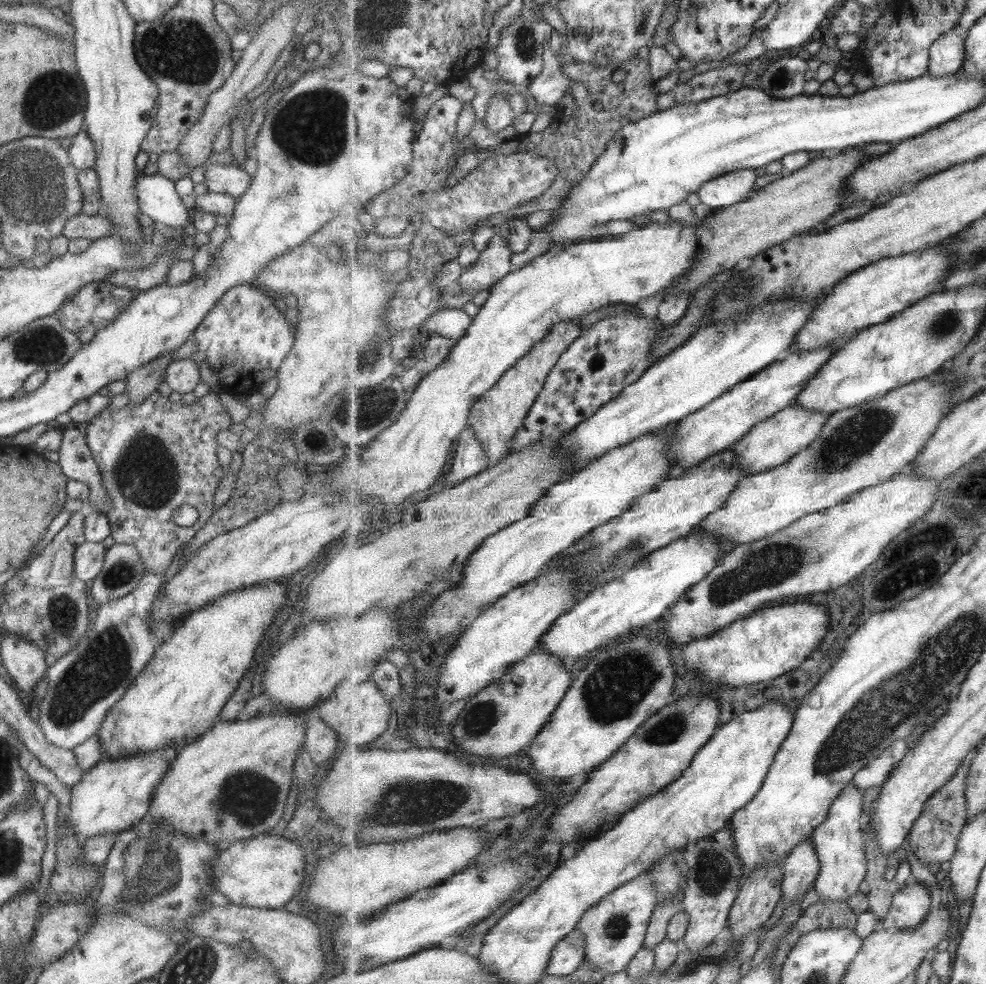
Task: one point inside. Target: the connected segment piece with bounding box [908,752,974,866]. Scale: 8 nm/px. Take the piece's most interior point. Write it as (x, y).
(934, 837)

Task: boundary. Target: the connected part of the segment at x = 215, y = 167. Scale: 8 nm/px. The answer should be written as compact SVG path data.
M211 162L203 171L203 184L209 192L238 197L249 186L250 178L235 164Z

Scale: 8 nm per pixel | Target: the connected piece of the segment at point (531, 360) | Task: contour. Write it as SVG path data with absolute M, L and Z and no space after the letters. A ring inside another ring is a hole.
M581 318L573 319L572 321L556 322L549 331L547 337L543 338L541 342L535 343L519 362L512 366L503 376L500 381L488 390L479 400L474 404L470 414L470 426L473 432L477 434L485 454L489 461L499 460L503 455L508 456L512 454L513 440L517 436L519 429L524 427L525 418L529 414L529 410L535 404L537 397L545 388L550 372L558 364L562 354L582 335L583 327L581 326Z

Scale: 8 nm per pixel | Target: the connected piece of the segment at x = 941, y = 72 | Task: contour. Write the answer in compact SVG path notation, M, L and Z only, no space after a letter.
M953 29L948 30L939 40L935 41L930 48L930 64L928 66L928 72L933 77L945 77L948 74L957 73L962 70L963 61L966 57L966 36L967 31L963 37L959 36Z

